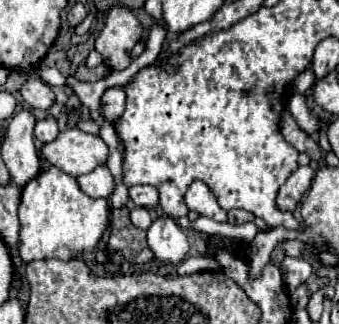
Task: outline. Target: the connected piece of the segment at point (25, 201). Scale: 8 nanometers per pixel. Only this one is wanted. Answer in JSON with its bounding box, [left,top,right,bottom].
[19,169,109,263]

